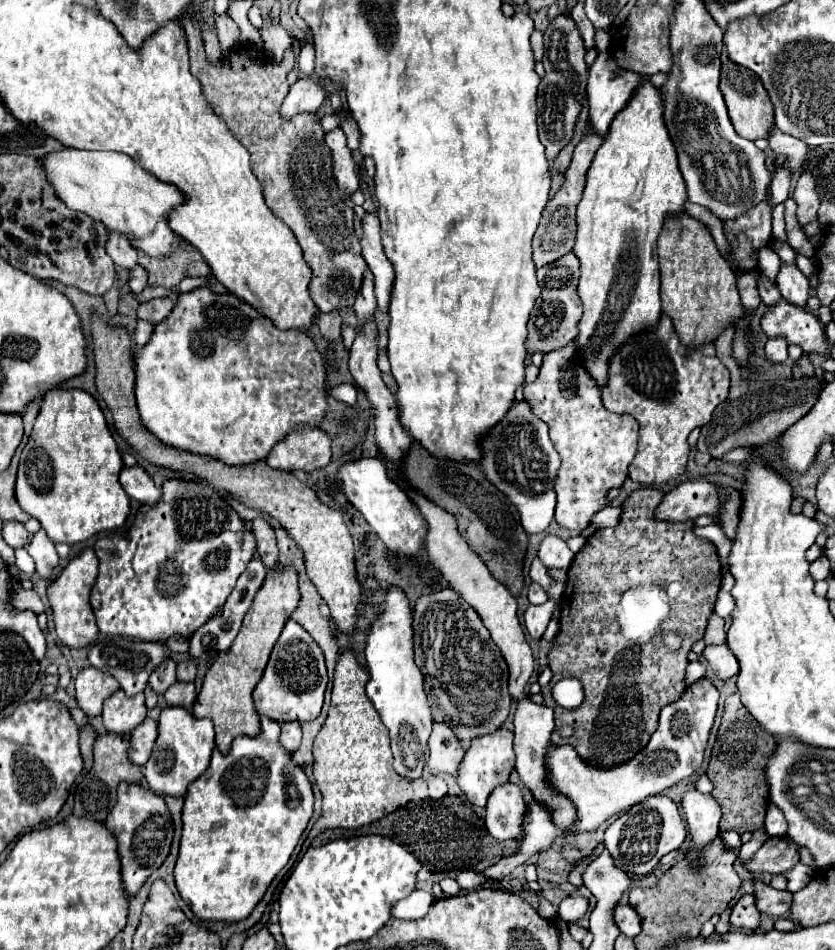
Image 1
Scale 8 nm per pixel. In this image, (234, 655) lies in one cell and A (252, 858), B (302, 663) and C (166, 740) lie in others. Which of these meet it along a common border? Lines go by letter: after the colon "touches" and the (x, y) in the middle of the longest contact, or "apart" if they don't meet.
A: touches (241, 735)
B: touches (264, 670)
C: touches (212, 723)

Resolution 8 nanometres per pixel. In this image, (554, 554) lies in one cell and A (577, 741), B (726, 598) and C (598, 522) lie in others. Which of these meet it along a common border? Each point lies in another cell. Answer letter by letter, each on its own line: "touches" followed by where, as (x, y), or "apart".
A: touches (571, 562)
B: apart
C: apart

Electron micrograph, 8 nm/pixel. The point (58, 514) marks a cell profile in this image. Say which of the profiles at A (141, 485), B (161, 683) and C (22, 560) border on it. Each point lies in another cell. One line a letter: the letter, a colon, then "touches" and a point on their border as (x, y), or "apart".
A: touches (122, 486)
B: apart
C: apart

